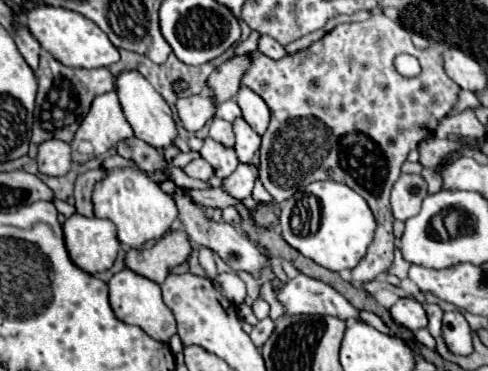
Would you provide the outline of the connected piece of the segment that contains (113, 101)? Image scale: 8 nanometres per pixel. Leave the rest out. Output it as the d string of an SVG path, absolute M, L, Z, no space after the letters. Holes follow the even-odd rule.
M116 91L98 95L92 101L92 107L88 111L88 115L84 117L84 121L80 123L74 141L72 141L72 161L76 163L84 163L88 159L94 159L98 155L106 153L108 149L112 149L118 141L132 137L134 131L130 127L130 123L124 119L124 111L120 107L120 101L116 99ZM86 141L92 145L92 153L94 155L80 155L78 145Z

